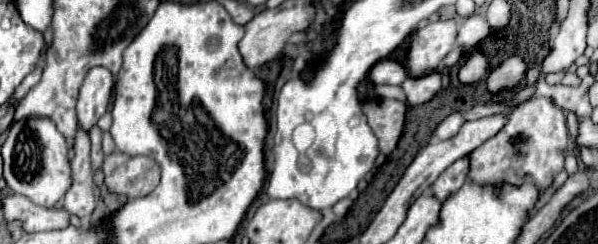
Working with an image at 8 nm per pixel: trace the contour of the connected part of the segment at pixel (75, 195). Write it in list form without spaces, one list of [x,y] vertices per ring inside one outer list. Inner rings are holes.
[[[76,133],[76,157],[72,159],[72,185],[64,197],[64,209],[76,217],[90,217],[96,207],[92,195],[92,167],[90,167],[90,139],[88,133]]]

